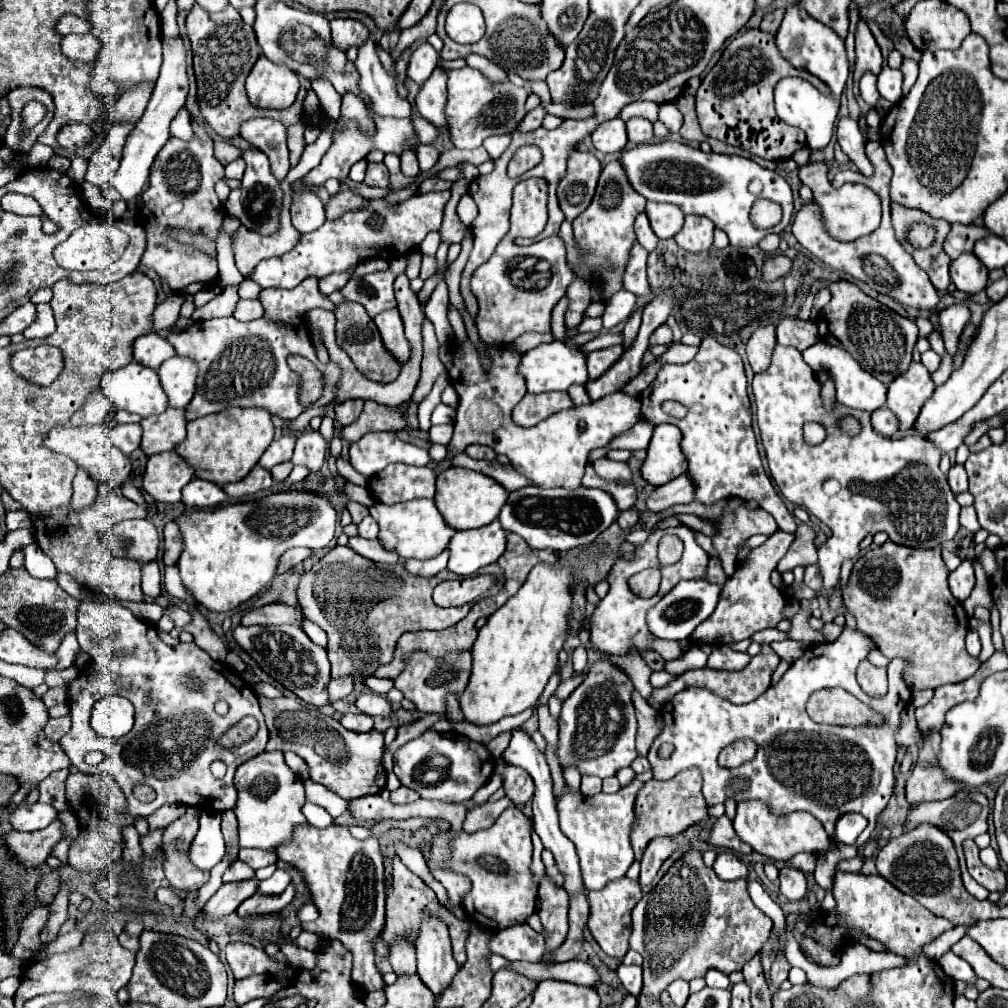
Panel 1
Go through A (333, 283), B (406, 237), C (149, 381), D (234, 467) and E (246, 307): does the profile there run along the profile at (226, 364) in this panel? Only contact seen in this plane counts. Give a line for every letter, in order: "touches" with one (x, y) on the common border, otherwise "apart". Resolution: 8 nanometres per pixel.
A: touches (320, 290)
B: touches (294, 286)
C: apart
D: touches (232, 407)
E: touches (262, 309)

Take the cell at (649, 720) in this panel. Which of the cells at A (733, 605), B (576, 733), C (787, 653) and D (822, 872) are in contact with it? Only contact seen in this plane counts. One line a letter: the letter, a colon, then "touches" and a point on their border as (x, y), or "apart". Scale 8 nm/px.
A: apart
B: touches (636, 722)
C: apart
D: touches (662, 725)

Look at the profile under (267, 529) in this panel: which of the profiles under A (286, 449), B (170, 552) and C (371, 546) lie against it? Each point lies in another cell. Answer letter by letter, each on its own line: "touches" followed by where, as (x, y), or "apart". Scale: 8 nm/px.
A: apart
B: touches (182, 540)
C: apart

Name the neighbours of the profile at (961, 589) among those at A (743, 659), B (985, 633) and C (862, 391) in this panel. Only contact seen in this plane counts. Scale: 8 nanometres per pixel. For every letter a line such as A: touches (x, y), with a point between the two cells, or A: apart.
A: apart
B: apart
C: apart

